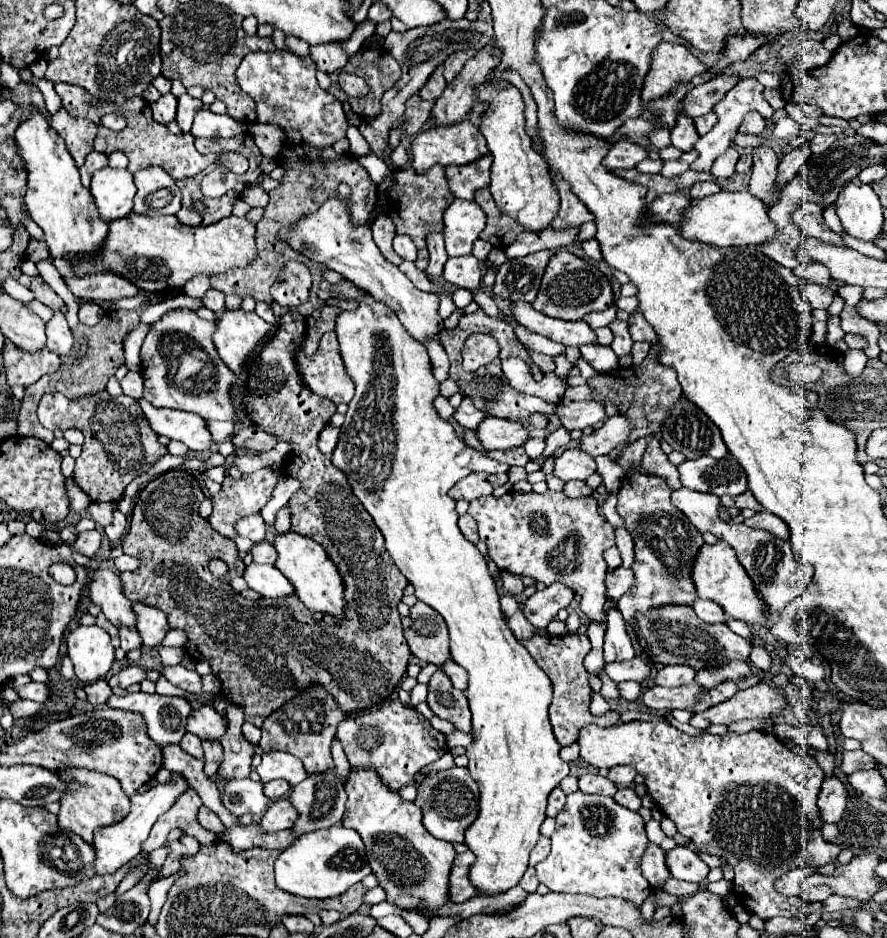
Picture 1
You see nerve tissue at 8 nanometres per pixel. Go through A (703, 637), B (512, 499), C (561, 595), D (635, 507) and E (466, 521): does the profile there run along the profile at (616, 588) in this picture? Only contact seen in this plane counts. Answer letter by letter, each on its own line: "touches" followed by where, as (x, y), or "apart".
A: apart
B: touches (605, 583)
C: apart
D: touches (632, 586)
E: apart

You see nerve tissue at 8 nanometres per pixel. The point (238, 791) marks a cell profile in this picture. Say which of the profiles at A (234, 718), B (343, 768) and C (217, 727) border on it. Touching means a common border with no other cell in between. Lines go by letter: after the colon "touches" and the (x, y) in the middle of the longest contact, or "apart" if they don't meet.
A: touches (235, 779)
B: apart
C: apart

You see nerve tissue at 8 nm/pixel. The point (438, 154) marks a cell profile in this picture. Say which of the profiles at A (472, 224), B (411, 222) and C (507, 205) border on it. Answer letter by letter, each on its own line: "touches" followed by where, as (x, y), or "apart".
A: apart
B: touches (429, 169)
C: touches (483, 136)

